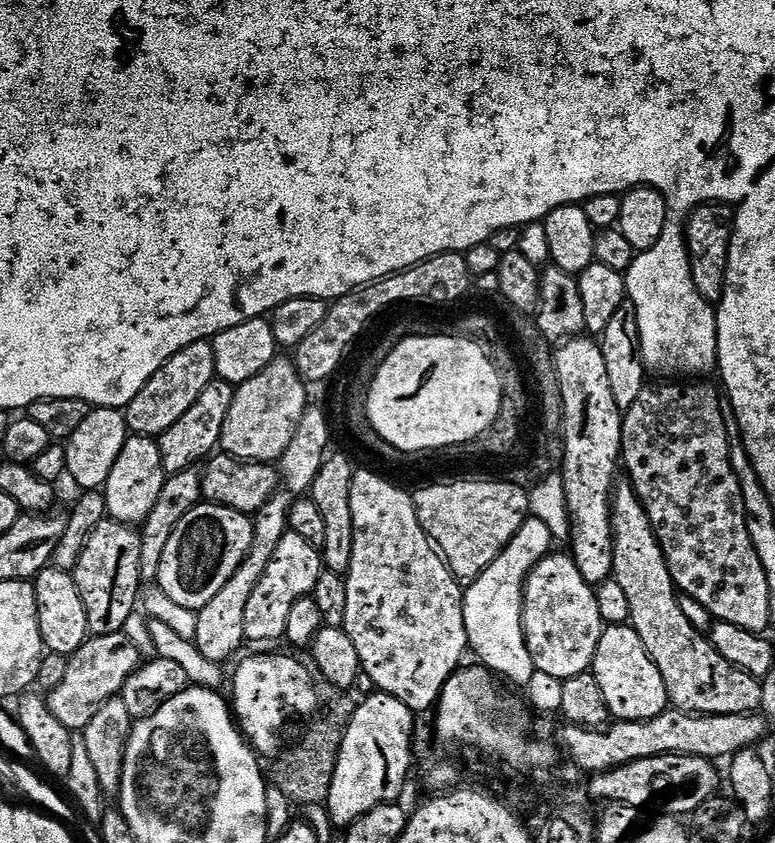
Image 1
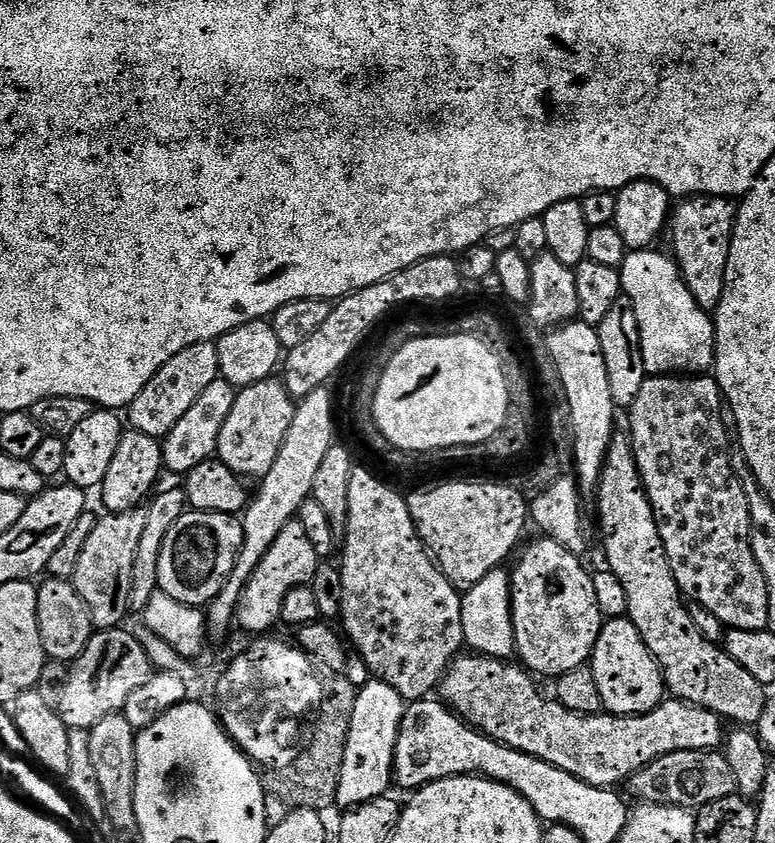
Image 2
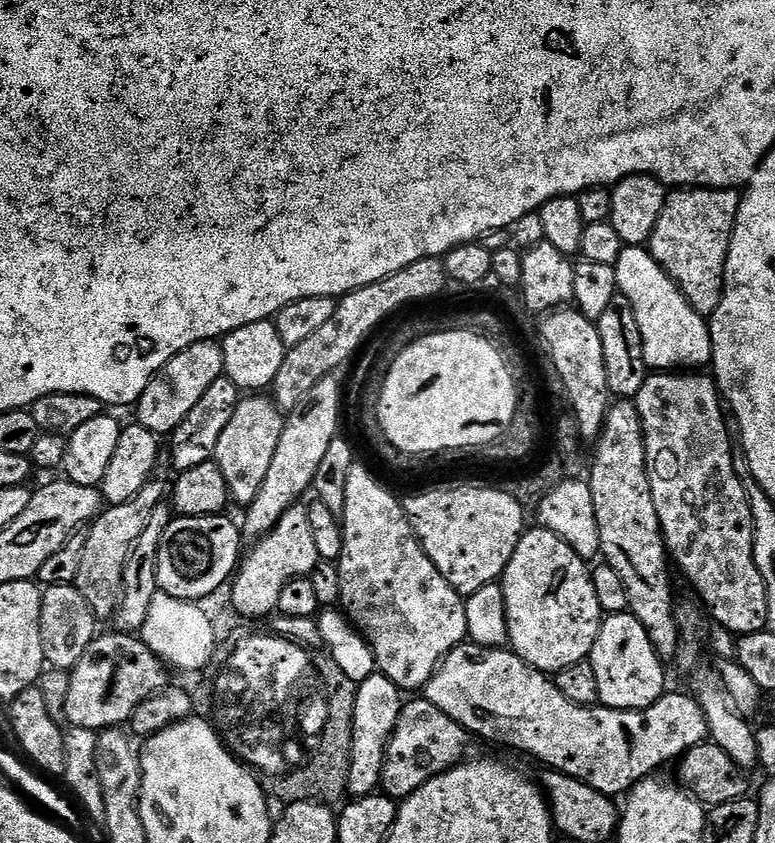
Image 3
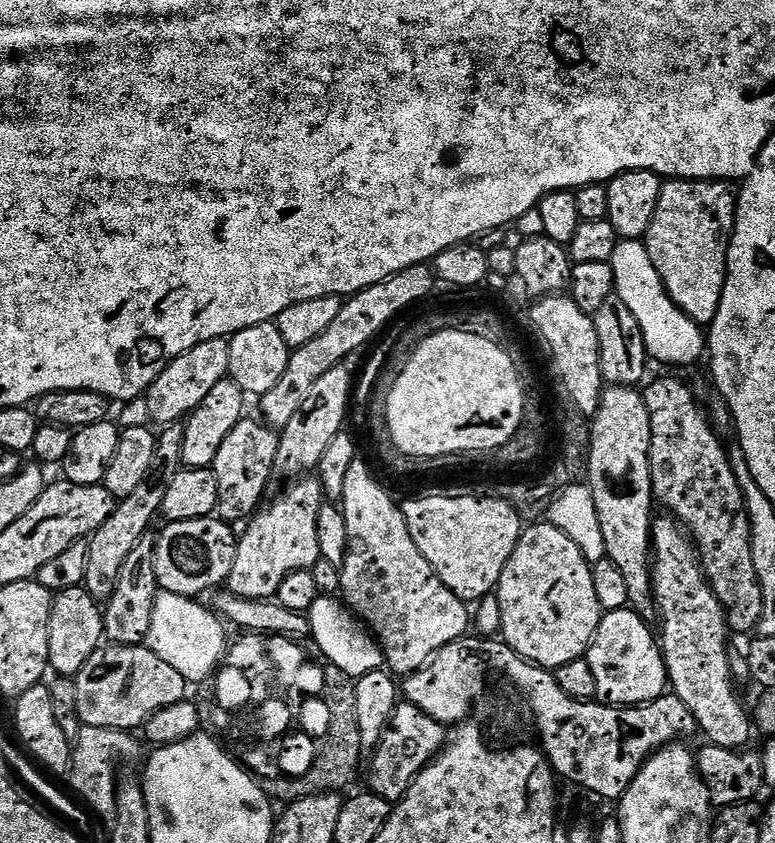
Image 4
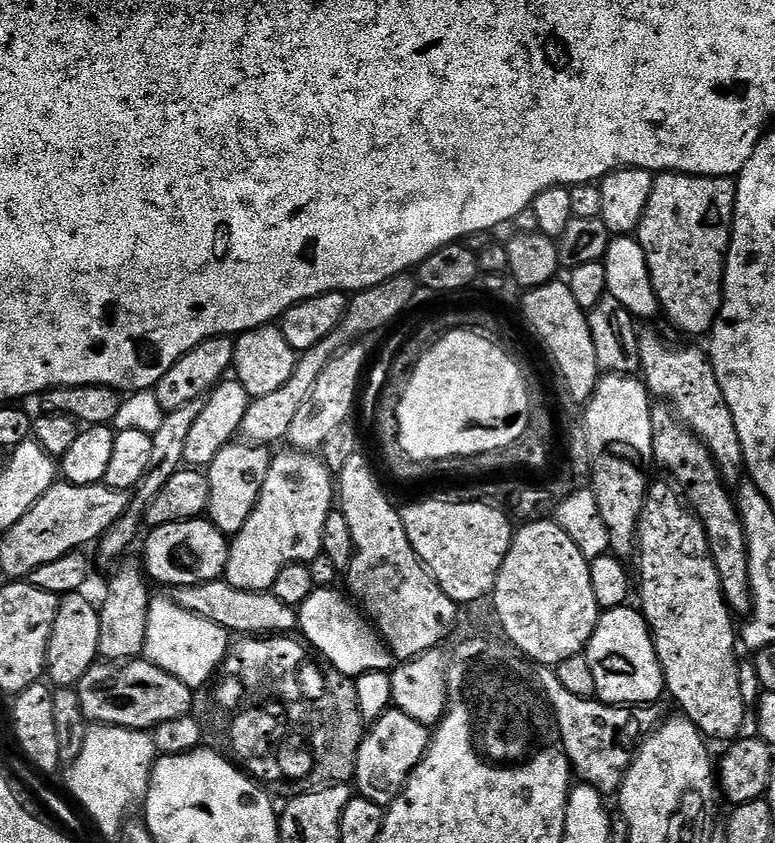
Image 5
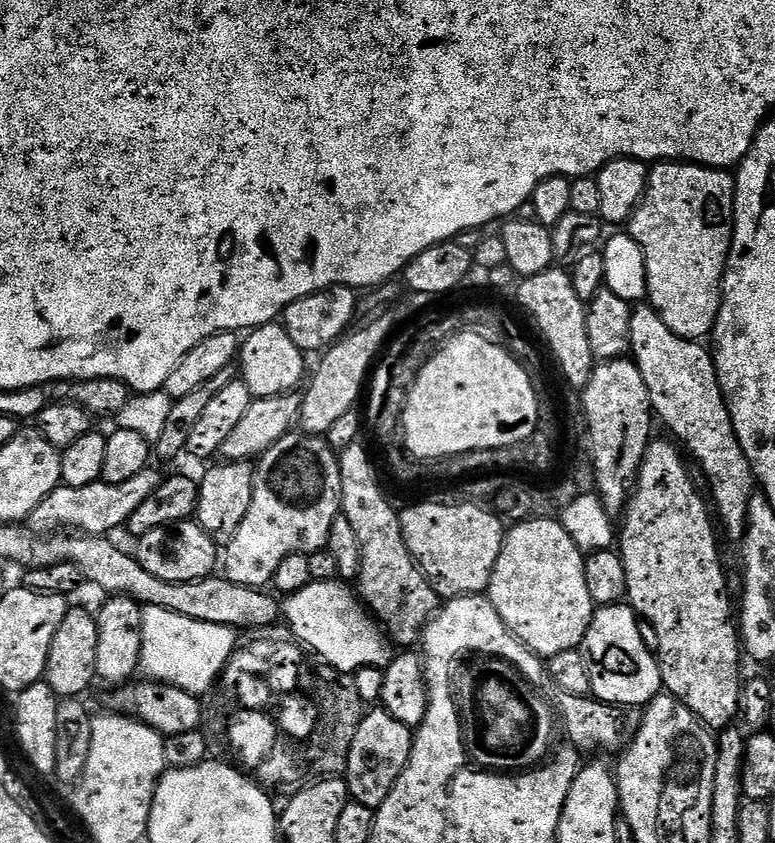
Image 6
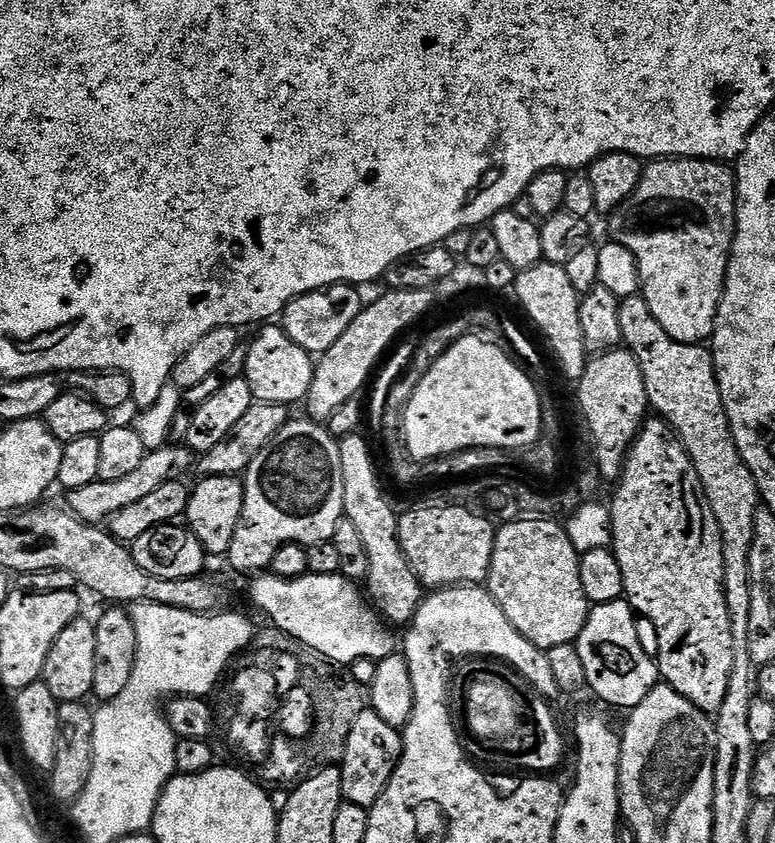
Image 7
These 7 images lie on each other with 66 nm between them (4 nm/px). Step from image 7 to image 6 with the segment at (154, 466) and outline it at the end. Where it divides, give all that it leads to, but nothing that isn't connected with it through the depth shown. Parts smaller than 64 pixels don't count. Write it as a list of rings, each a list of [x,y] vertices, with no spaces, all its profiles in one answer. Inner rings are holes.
[[[155,467],[143,468],[130,482],[121,484],[105,484],[97,482],[90,486],[78,486],[70,488],[67,486],[57,486],[48,493],[45,500],[40,501],[38,507],[32,509],[30,526],[33,531],[52,532],[58,529],[75,530],[80,534],[90,536],[102,536],[112,534],[115,528],[123,529],[128,523],[130,514],[158,490],[162,479],[161,473],[156,473]]]

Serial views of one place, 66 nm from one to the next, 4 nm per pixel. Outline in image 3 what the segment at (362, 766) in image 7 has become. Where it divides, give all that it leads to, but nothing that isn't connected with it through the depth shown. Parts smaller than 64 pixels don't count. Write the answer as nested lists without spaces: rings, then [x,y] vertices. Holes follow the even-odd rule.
[[[423,698],[409,700],[412,701],[409,704],[407,701],[401,707],[400,717],[394,726],[392,737],[388,739],[388,749],[384,755],[384,765],[380,775],[380,788],[383,795],[391,796],[397,802],[414,794],[414,790],[418,790],[423,784],[430,782],[430,778],[434,778],[461,763],[465,759],[464,747],[467,746],[468,740],[470,741],[470,733],[458,722],[454,722],[449,716],[442,714],[442,710],[438,710],[438,706],[434,706]]]

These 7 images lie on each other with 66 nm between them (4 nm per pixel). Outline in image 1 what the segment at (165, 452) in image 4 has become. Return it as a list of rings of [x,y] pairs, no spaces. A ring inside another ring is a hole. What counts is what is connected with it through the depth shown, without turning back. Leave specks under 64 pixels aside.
[[[106,518],[90,534],[74,569],[78,594],[86,606],[86,622],[92,636],[123,632],[127,619],[137,611],[142,596],[140,534],[131,524]]]

